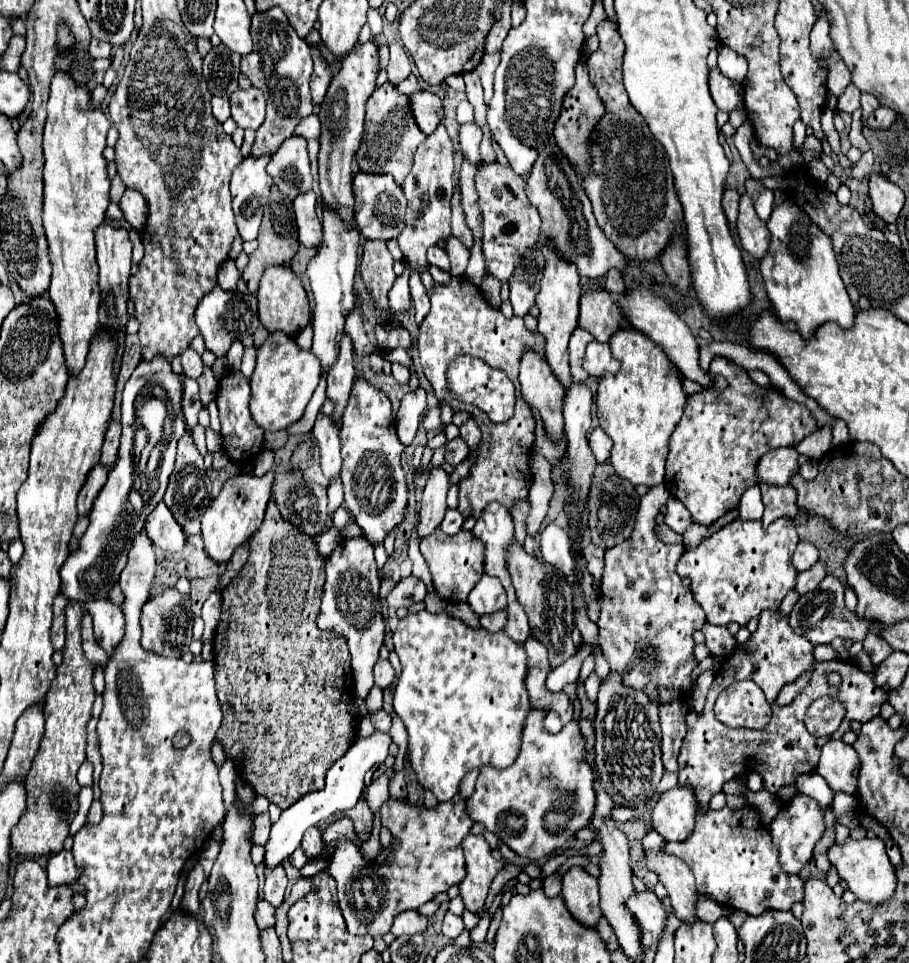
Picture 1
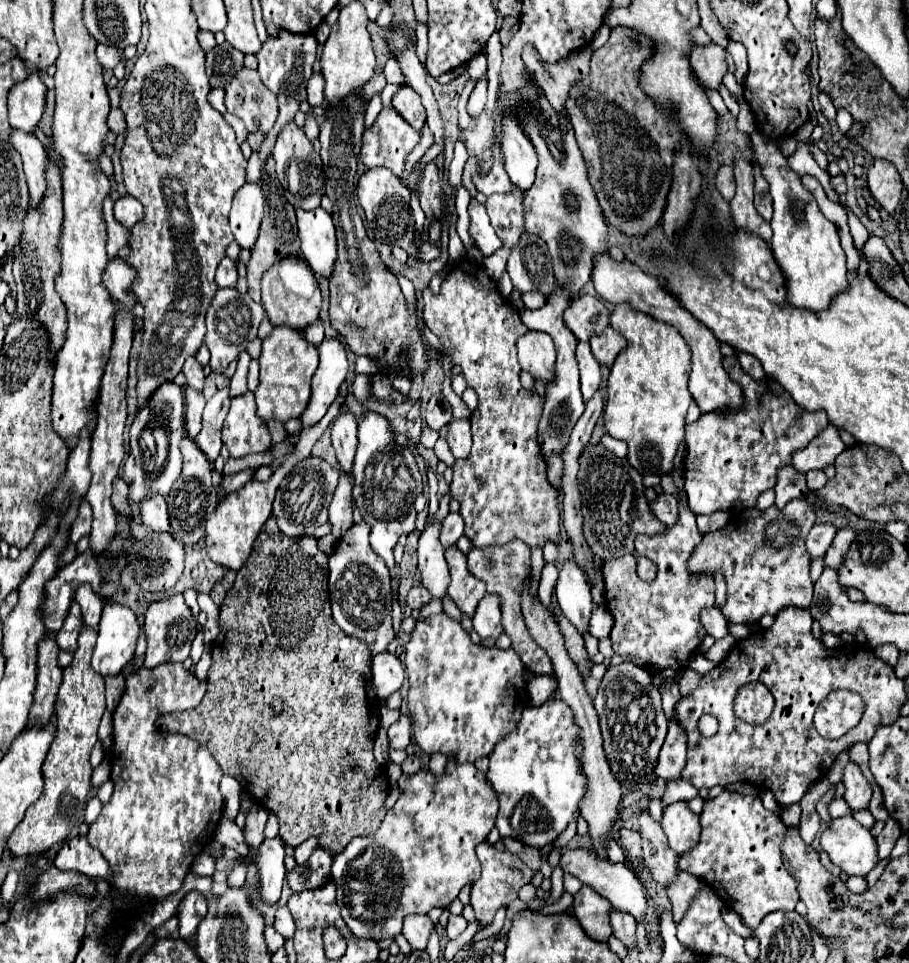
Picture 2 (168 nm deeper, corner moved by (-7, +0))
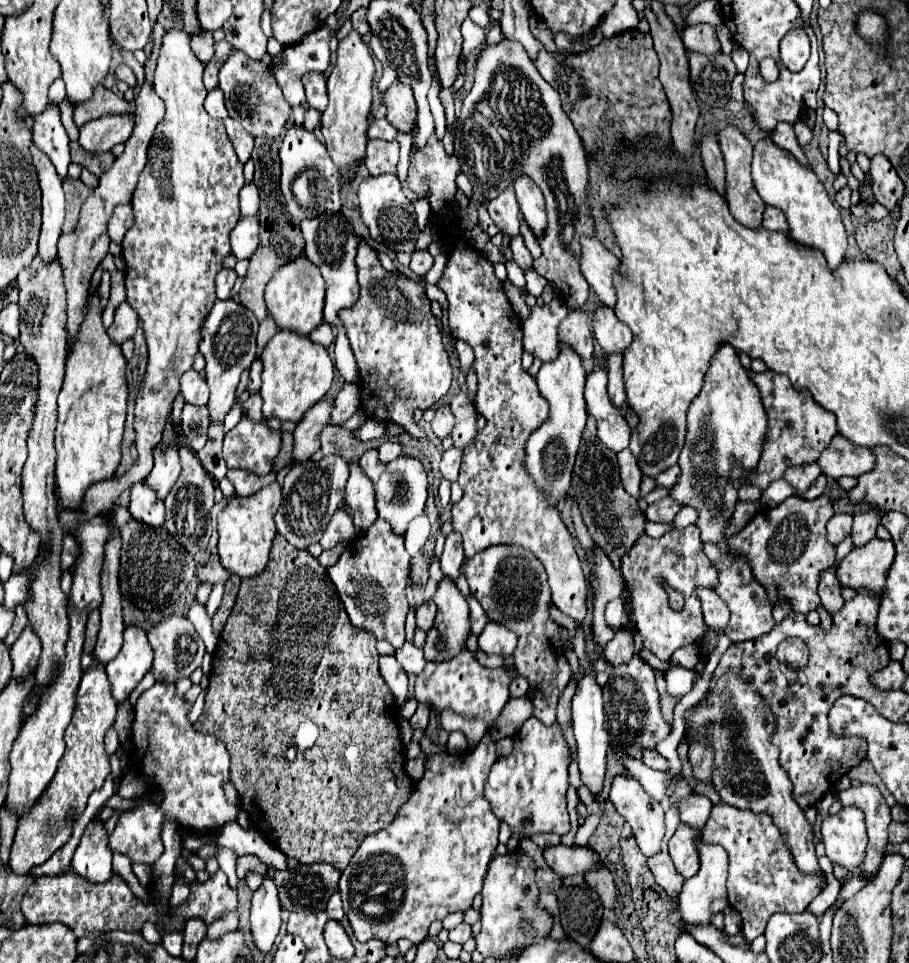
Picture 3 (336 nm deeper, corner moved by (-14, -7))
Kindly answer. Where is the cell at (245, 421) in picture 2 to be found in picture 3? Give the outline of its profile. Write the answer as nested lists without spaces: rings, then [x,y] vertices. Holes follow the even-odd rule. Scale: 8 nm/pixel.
[[[246,416],[224,438],[224,462],[228,468],[242,468],[256,476],[272,472],[280,452],[282,434],[270,430],[266,422],[252,422]]]

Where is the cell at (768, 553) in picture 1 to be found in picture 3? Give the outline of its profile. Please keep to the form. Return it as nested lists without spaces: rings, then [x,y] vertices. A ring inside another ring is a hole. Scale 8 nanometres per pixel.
[[[830,496],[814,500],[784,500],[774,508],[762,508],[744,530],[730,538],[730,552],[744,554],[754,570],[756,580],[764,584],[770,600],[792,602],[792,612],[808,614],[820,604],[816,584],[822,570],[836,564],[836,546],[826,540],[826,524],[834,516]]]

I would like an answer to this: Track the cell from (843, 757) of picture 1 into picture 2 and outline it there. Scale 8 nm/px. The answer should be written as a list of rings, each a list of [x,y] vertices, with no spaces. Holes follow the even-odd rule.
[[[849,761],[843,769],[843,777],[841,783],[845,785],[845,801],[849,803],[849,807],[853,811],[859,809],[867,809],[869,807],[869,799],[871,799],[871,785],[865,779],[859,763]]]

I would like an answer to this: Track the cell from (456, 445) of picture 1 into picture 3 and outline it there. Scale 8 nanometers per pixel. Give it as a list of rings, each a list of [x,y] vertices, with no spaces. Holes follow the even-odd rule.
[[[456,392],[450,396],[450,408],[452,414],[456,418],[454,430],[452,430],[452,438],[454,438],[454,446],[464,450],[476,436],[476,408],[470,402],[466,392]]]

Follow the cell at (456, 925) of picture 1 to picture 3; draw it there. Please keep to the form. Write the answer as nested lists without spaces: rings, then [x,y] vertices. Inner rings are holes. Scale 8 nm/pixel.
[[[462,922],[462,924],[458,924],[454,930],[450,930],[450,940],[452,940],[452,942],[464,944],[468,938],[472,938],[472,928],[470,928],[470,924],[466,924],[466,922]]]

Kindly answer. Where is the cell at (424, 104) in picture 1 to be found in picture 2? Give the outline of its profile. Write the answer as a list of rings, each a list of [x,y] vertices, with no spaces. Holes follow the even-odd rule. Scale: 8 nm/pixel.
[[[403,85],[401,91],[393,97],[393,105],[405,117],[405,121],[409,121],[409,125],[413,129],[423,131],[427,115],[425,115],[425,107],[421,103],[421,97],[419,97],[419,93],[413,91],[413,87]]]

